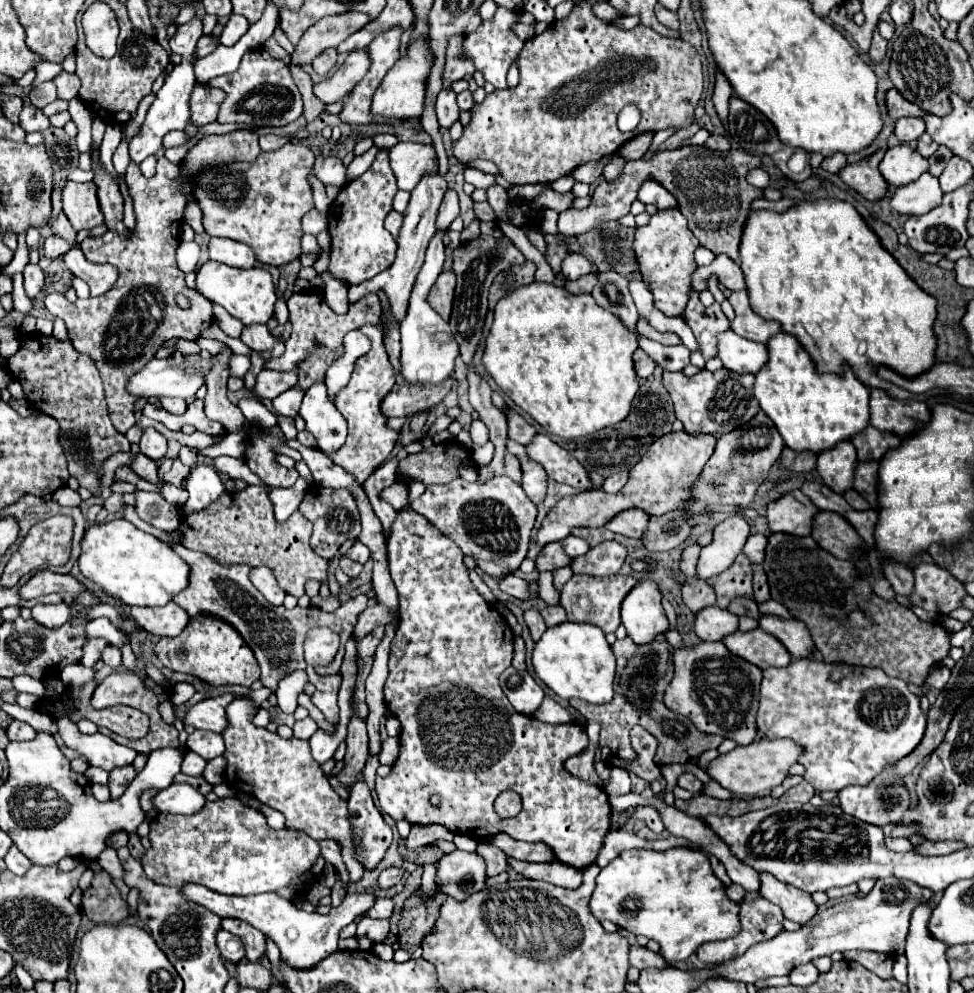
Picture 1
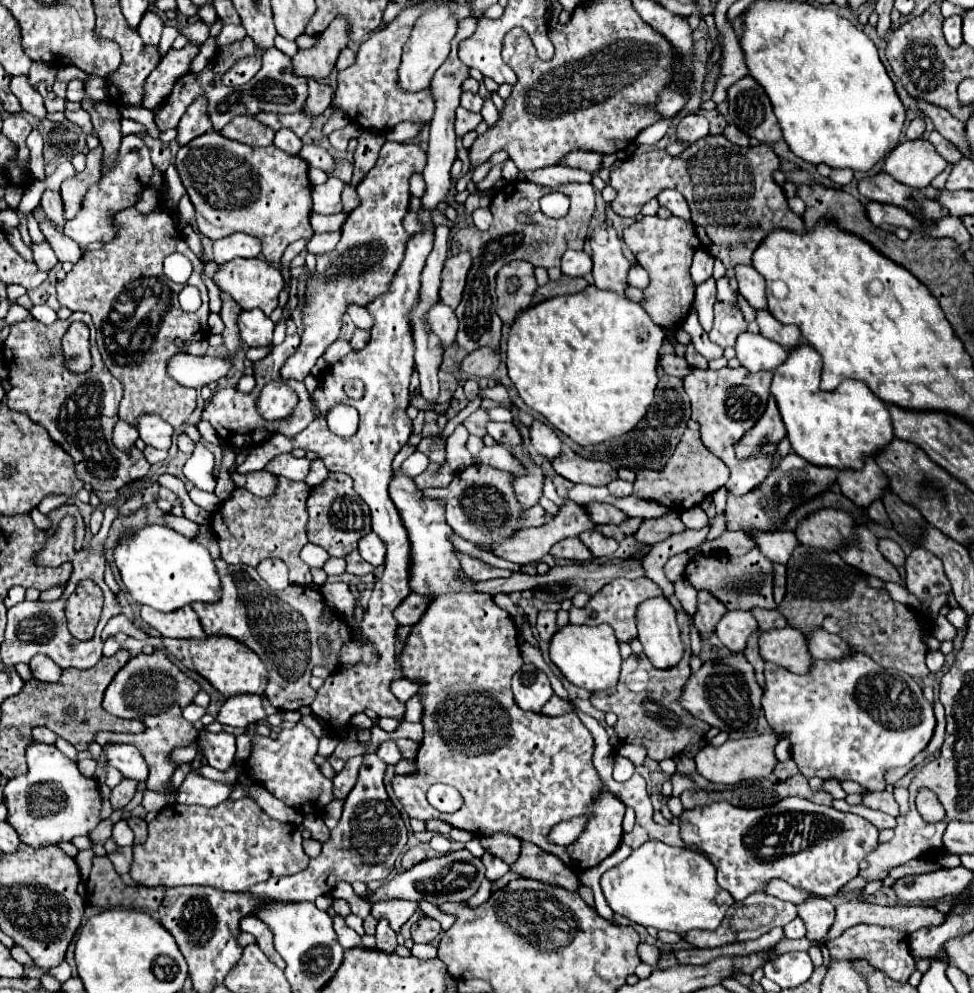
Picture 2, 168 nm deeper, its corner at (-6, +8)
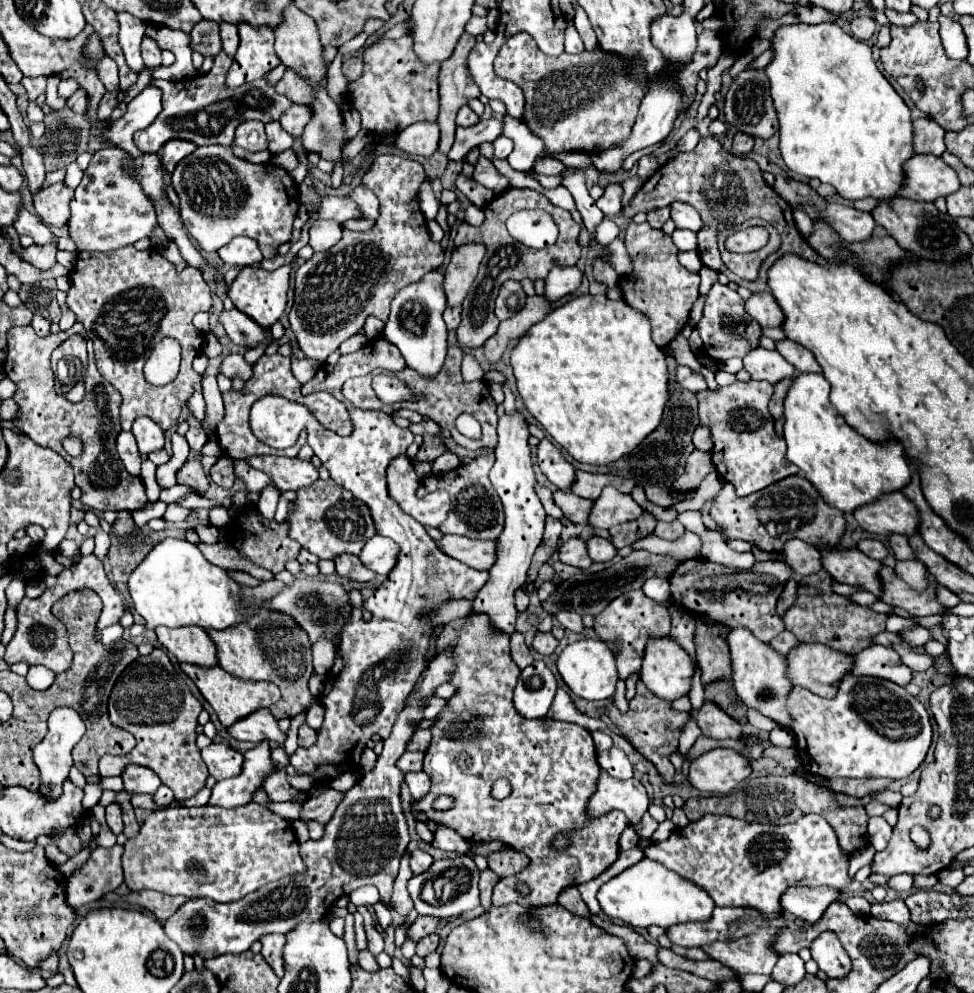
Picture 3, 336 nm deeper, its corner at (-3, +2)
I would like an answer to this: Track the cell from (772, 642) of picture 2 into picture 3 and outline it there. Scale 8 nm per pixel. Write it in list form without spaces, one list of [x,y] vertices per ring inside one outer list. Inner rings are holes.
[[[799,643],[787,653],[787,675],[793,685],[811,689],[815,695],[833,697],[845,673],[853,667],[853,657],[829,649],[827,645]]]

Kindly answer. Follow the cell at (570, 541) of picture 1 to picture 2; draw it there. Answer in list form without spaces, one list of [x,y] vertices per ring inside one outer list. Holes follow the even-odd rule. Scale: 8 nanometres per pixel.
[[[584,531],[580,533],[580,541],[592,551],[594,557],[602,559],[602,557],[612,557],[614,551],[618,549],[618,543],[614,539],[608,539],[604,535],[600,535],[598,531]]]

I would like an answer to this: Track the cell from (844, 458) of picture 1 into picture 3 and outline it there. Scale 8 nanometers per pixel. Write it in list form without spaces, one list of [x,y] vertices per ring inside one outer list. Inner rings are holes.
[[[901,491],[883,493],[877,503],[869,503],[853,511],[857,523],[871,533],[913,535],[917,531],[917,509]]]

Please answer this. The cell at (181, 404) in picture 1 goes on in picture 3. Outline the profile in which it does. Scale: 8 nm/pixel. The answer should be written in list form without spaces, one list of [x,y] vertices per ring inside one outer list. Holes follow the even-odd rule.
[[[131,245],[125,249],[111,251],[111,253],[79,253],[69,279],[71,279],[71,287],[67,291],[67,307],[77,315],[77,321],[81,321],[85,325],[87,337],[93,341],[95,363],[97,363],[99,373],[123,397],[121,427],[125,431],[129,431],[133,421],[141,415],[151,417],[163,431],[173,427],[179,419],[181,409],[185,407],[185,401],[189,399],[189,393],[195,391],[193,385],[201,383],[201,375],[195,373],[191,363],[193,363],[195,355],[201,351],[205,335],[199,329],[195,329],[191,319],[199,311],[209,311],[211,299],[213,299],[209,285],[201,277],[201,271],[195,267],[185,267],[185,269],[177,271],[177,267],[171,261],[167,261],[157,249],[149,247],[149,249],[139,251]],[[163,337],[173,337],[181,343],[183,359],[181,359],[179,375],[171,383],[167,383],[163,387],[155,387],[145,381],[143,365],[149,357],[151,347],[155,347],[155,343],[159,343]]]

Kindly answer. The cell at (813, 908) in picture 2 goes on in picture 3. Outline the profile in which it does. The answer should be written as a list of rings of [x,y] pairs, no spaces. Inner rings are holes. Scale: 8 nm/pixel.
[[[819,933],[809,949],[819,969],[825,971],[829,977],[845,977],[851,971],[851,959],[841,947],[841,941],[835,933]]]

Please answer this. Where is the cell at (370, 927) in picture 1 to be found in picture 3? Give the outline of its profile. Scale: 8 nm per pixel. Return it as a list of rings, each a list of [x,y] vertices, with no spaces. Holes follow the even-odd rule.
[[[409,853],[403,855],[401,859],[401,867],[399,867],[399,875],[395,879],[395,887],[393,887],[393,895],[391,895],[391,905],[389,909],[401,917],[409,915],[409,911],[413,909],[413,901],[407,893],[407,881],[409,877],[413,877],[411,869],[409,869]]]

